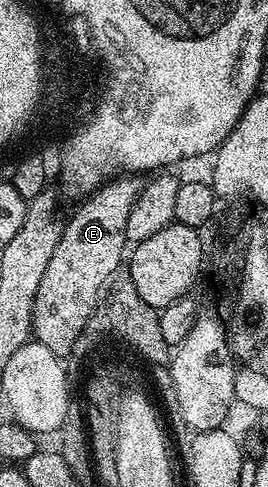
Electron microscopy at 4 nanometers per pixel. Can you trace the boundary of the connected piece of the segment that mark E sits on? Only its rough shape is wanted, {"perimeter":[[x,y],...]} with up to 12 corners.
{"perimeter":[[139,177],[67,219],[38,284],[35,341],[72,354],[126,258]]}

